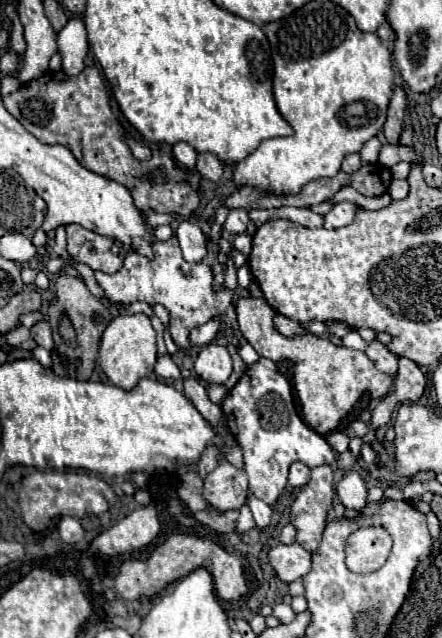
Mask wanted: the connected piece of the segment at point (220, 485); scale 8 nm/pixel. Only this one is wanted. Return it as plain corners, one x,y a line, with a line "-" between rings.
221,459
217,469
205,477
203,497
217,511
239,509
247,499
247,473

